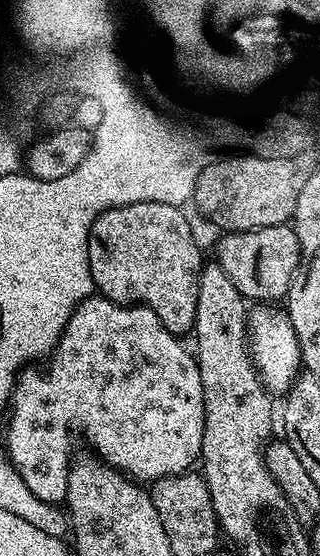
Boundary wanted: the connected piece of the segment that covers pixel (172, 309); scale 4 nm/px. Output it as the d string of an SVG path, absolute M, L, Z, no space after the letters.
M152 204L121 208L98 216L89 233L93 288L112 303L148 307L165 329L177 337L184 337L195 328L200 273L206 266L184 213Z

